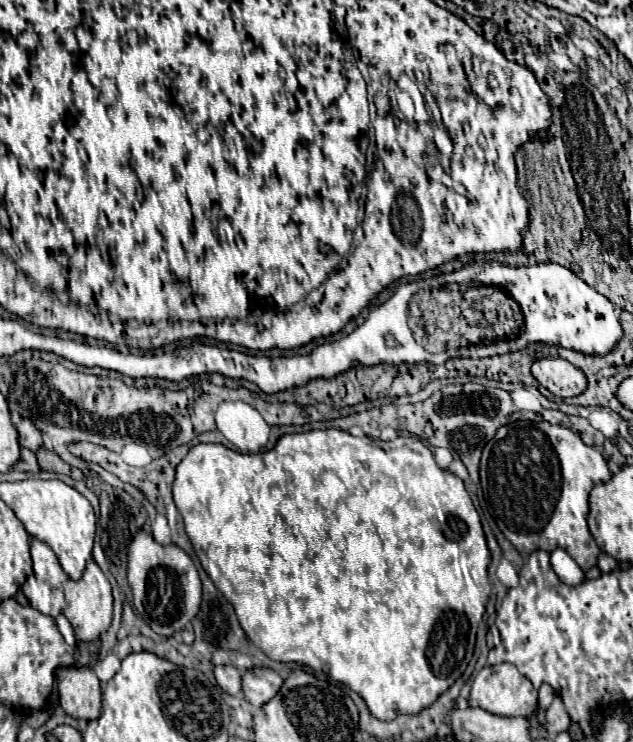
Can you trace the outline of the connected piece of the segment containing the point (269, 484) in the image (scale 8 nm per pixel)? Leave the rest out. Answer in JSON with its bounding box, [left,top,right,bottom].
[174,428,490,720]

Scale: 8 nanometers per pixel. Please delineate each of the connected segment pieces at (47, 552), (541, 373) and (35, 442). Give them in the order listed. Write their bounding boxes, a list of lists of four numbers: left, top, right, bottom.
[[20,538,68,618],[530,358,584,398],[16,418,42,452]]

